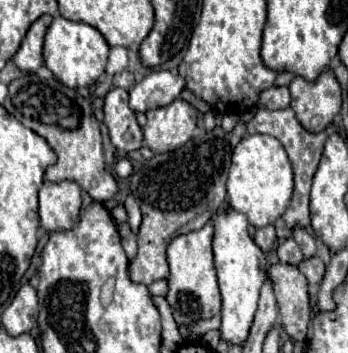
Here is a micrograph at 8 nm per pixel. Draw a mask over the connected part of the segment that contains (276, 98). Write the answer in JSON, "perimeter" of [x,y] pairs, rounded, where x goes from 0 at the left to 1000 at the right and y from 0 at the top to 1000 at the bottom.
{"perimeter":[[[776,246],[776,252],[753,258],[741,297],[759,309],[828,309],[833,303],[828,246]]]}

